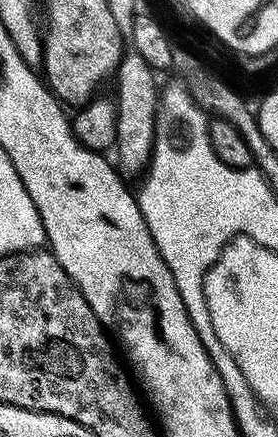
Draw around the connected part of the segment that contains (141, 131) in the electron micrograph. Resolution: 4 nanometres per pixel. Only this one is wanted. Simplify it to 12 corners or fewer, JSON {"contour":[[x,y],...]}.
{"contour":[[124,50],[113,79],[113,155],[142,176],[155,148],[157,72]]}

